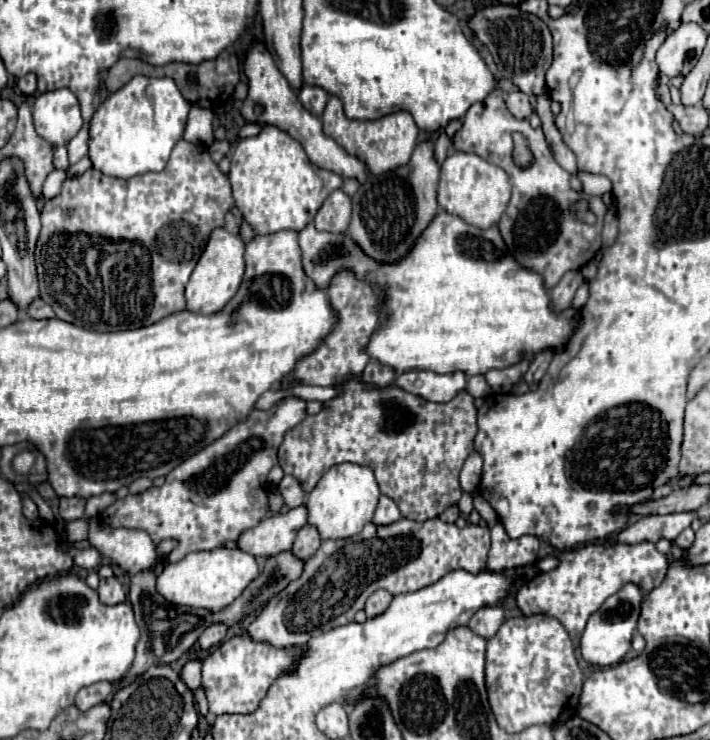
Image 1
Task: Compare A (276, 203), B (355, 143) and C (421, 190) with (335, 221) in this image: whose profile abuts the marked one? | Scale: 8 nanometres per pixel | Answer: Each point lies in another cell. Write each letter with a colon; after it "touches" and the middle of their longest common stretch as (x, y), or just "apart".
A: touches (318, 209)
B: apart
C: touches (350, 213)

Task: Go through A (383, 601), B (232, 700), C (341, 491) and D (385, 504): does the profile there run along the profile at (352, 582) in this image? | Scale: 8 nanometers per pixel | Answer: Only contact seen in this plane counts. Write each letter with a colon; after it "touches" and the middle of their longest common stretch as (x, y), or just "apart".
A: touches (374, 591)
B: touches (268, 643)
C: touches (348, 537)
D: touches (385, 524)

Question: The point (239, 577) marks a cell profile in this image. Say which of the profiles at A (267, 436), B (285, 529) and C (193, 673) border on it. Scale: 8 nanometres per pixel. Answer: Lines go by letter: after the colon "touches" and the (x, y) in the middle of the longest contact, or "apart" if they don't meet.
A: touches (194, 551)
B: touches (247, 552)
C: apart

